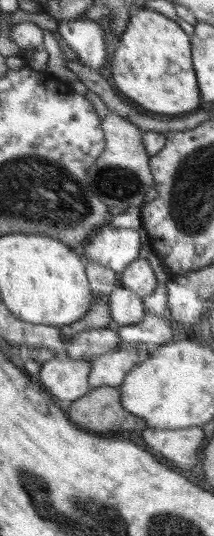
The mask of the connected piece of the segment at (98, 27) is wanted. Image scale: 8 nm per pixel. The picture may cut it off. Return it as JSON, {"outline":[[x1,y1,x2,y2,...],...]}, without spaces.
{"outline":[[85,16,69,21,58,19,55,29,75,52,78,63,98,70,110,56,104,40,108,35,106,22,106,19,90,20]]}

